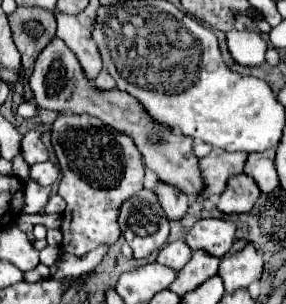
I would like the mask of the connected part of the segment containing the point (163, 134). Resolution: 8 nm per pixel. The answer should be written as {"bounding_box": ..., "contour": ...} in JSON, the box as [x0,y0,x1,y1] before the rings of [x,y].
{"bounding_box":[31,38,201,198],"contour":[[[53,38],[39,54],[31,74],[31,90],[35,94],[35,102],[39,108],[71,114],[91,114],[95,118],[101,118],[105,124],[113,126],[121,134],[133,138],[135,146],[143,154],[145,166],[153,170],[159,176],[159,180],[179,188],[185,194],[195,194],[199,198],[201,172],[197,166],[197,158],[193,156],[191,138],[185,138],[183,134],[177,134],[177,130],[169,130],[167,126],[157,126],[155,122],[149,122],[145,110],[141,110],[141,104],[125,92],[119,90],[97,92],[83,76],[83,70],[75,54],[59,38]]]}

